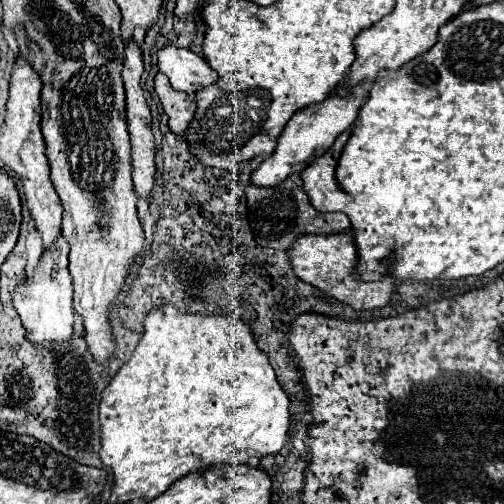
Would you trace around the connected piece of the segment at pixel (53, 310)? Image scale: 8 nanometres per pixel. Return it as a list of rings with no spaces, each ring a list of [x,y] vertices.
[[[59,236],[59,240],[41,254],[33,276],[25,276],[15,288],[13,306],[19,312],[25,330],[29,330],[27,338],[33,344],[43,346],[51,340],[69,340],[73,334],[73,286],[67,270],[67,254],[69,244]]]

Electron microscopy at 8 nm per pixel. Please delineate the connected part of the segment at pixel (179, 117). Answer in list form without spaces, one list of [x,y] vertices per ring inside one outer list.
[[[165,74],[155,76],[155,94],[159,96],[161,106],[163,106],[165,114],[169,116],[171,132],[177,136],[183,136],[183,132],[187,130],[187,126],[193,118],[193,112],[195,112],[193,98],[187,96],[185,92],[173,90]]]

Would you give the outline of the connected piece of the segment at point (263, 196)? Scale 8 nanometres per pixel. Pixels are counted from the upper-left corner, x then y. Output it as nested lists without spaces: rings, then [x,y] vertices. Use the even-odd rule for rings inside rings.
[[[293,174],[293,178],[283,180],[283,184],[271,186],[271,188],[259,188],[255,184],[249,184],[247,188],[247,218],[251,232],[255,236],[255,242],[263,248],[273,250],[287,250],[299,234],[339,234],[351,228],[351,222],[345,214],[323,214],[317,212],[305,190],[303,180],[299,174]]]

